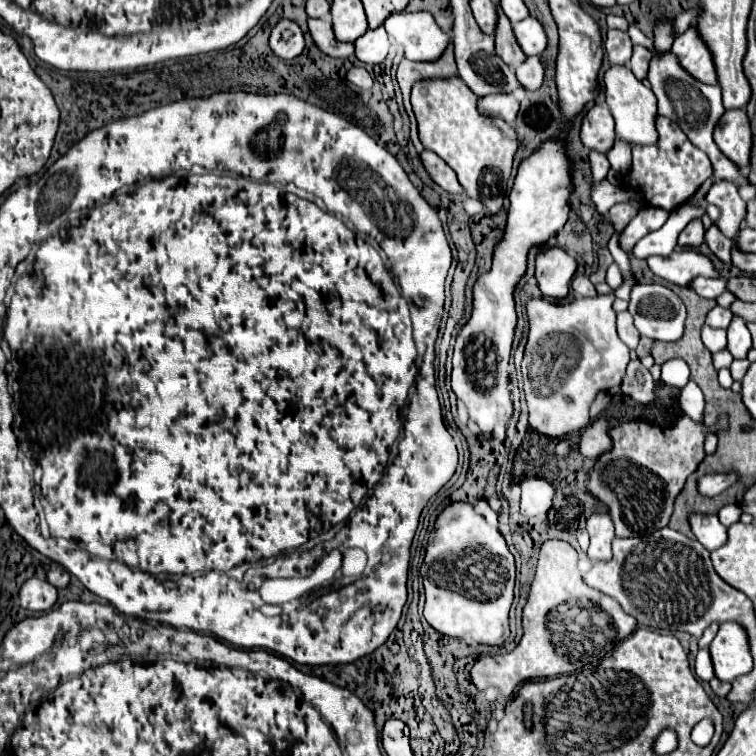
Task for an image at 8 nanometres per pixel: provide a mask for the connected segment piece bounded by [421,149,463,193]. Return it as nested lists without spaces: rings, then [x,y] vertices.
[[[425,149],[425,151],[421,153],[421,161],[423,161],[429,177],[431,177],[441,189],[445,189],[447,193],[461,193],[461,191],[463,191],[463,187],[461,187],[459,181],[457,181],[457,175],[453,173],[453,169],[451,169],[439,155],[435,155],[435,153],[431,153],[431,151]]]

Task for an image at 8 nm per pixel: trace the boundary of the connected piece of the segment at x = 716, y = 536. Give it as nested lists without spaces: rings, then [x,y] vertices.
[[[691,515],[689,521],[697,541],[707,551],[715,551],[727,543],[727,527],[721,525],[717,515]]]

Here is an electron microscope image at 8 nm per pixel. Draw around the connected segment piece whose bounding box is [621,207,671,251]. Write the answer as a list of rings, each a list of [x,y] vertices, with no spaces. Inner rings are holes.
[[[643,207],[633,219],[631,223],[627,223],[623,235],[621,235],[621,247],[625,251],[631,251],[631,247],[645,237],[647,233],[663,227],[663,223],[667,221],[667,217],[671,215],[671,211],[663,211],[657,207]]]

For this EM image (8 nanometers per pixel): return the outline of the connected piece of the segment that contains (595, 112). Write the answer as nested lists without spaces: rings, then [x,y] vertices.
[[[595,105],[583,117],[581,123],[581,141],[587,149],[607,153],[615,143],[615,123],[609,107]]]

